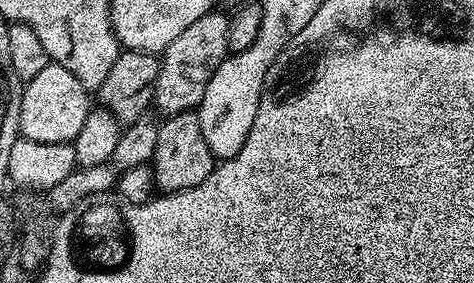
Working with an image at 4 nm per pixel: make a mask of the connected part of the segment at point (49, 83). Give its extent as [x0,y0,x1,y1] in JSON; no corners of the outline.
[18,65,92,144]

